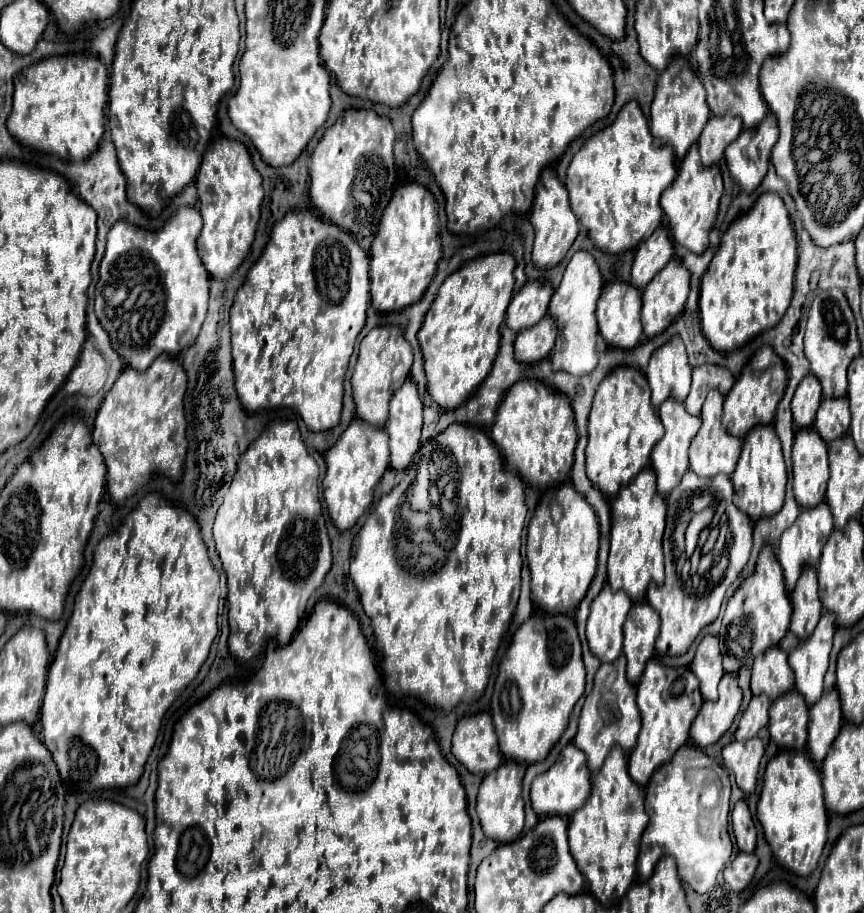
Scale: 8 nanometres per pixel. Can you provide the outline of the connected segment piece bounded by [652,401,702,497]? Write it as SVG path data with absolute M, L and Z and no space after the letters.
M664 401L664 405L660 405L658 415L664 423L664 437L658 441L658 445L652 449L652 469L656 471L656 489L662 497L668 497L670 491L680 483L682 475L688 471L688 447L692 443L692 439L696 437L702 421L700 417L692 417L686 413L684 405L678 401Z

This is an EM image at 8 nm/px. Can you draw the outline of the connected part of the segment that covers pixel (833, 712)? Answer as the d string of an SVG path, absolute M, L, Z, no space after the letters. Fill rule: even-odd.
M834 691L824 693L816 705L810 707L808 723L808 753L816 763L822 763L832 741L838 737L842 727L840 697Z

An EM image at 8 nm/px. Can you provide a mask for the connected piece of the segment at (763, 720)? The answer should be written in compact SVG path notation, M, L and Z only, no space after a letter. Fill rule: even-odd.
M752 697L748 709L742 713L738 729L736 729L736 741L748 741L758 735L758 731L768 723L768 711L772 701L768 697Z

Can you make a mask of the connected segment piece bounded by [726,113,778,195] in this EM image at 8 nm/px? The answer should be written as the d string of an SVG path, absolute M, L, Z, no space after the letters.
M772 113L756 127L740 133L740 137L726 149L728 171L748 195L762 183L770 167L770 153L778 141L778 121Z

